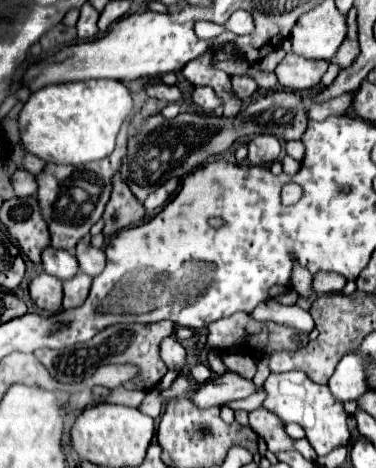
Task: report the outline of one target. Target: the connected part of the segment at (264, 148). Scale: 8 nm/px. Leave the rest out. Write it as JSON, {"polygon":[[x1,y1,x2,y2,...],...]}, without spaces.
{"polygon":[[268,134,254,136,252,142,248,144,248,162,250,164,272,164,278,158,280,150,282,146,276,136,268,136]]}

